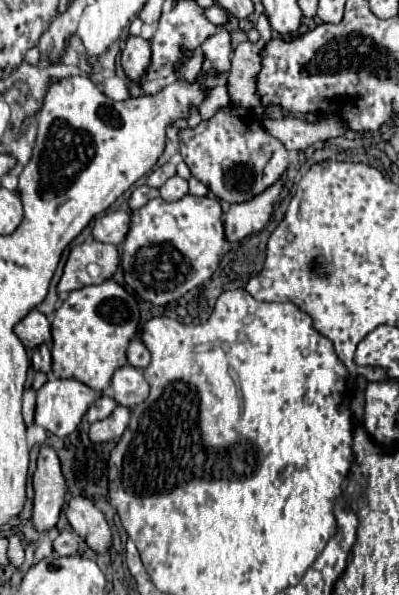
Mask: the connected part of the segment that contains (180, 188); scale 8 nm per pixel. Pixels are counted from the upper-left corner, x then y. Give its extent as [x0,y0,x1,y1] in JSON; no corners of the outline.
[159,176,189,200]

